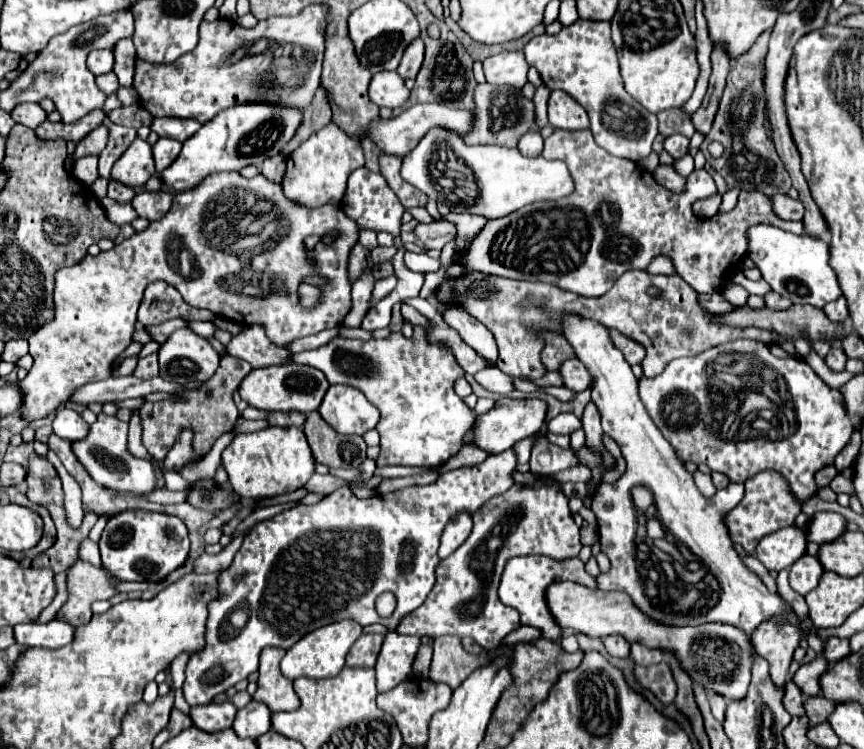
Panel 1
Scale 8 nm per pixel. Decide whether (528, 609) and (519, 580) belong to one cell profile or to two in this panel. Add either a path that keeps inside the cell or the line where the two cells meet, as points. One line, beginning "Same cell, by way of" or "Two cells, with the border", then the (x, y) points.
Same cell, by way of (522, 595)

